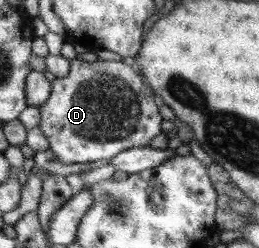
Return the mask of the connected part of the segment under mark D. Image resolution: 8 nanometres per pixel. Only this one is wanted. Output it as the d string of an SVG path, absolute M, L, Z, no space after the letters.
M75 57L69 60L69 73L51 82L49 98L38 108L40 122L37 127L48 141L49 149L62 164L109 160L122 150L149 146L148 142L161 133L159 101L152 94L148 92L141 76L122 61L96 59L86 62Z

